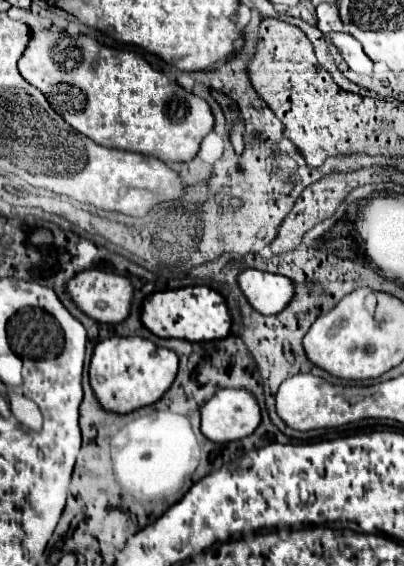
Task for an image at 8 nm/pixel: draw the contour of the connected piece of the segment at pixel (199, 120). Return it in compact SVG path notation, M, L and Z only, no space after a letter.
M34 32L30 44L26 46L18 70L26 82L36 86L50 106L80 134L88 136L96 144L106 148L118 148L128 152L140 152L148 156L156 156L164 162L188 162L196 156L200 142L214 126L214 116L210 106L194 96L192 92L180 88L174 80L170 80L164 72L154 70L140 54L118 50L100 44L90 36L74 36L70 38L64 32Z

